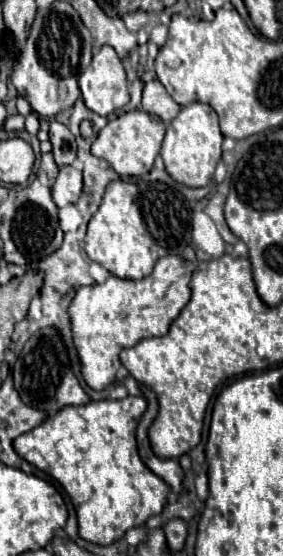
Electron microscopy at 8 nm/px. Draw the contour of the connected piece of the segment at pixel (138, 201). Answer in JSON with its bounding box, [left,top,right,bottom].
[85,179,189,279]

